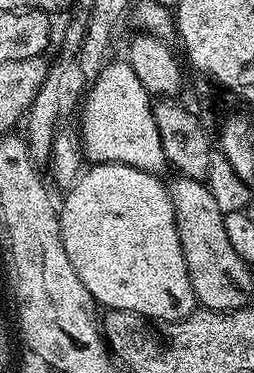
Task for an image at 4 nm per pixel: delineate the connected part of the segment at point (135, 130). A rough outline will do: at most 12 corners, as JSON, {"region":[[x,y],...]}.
{"region":[[126,61],[100,68],[78,134],[93,164],[166,167],[153,96]]}

